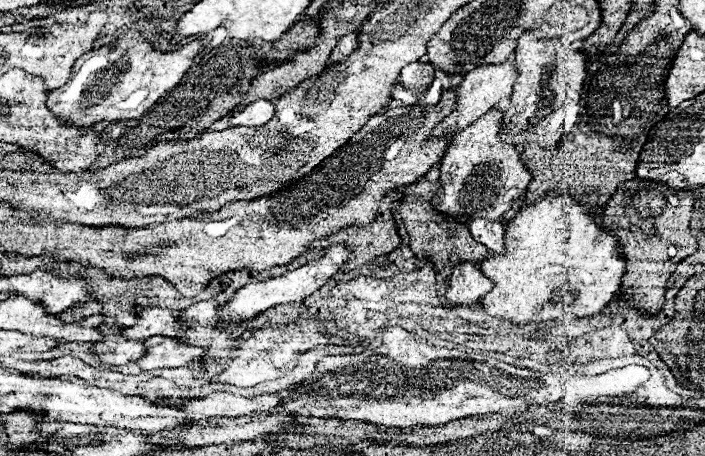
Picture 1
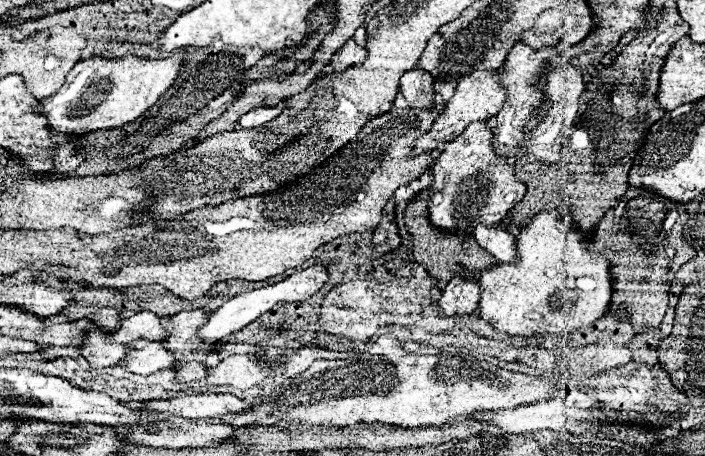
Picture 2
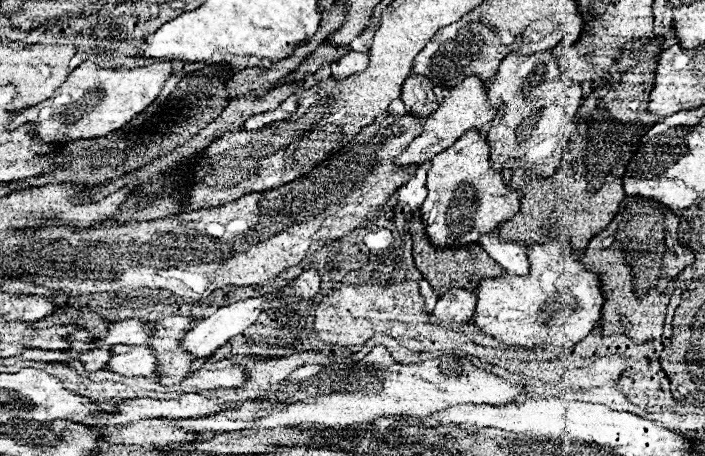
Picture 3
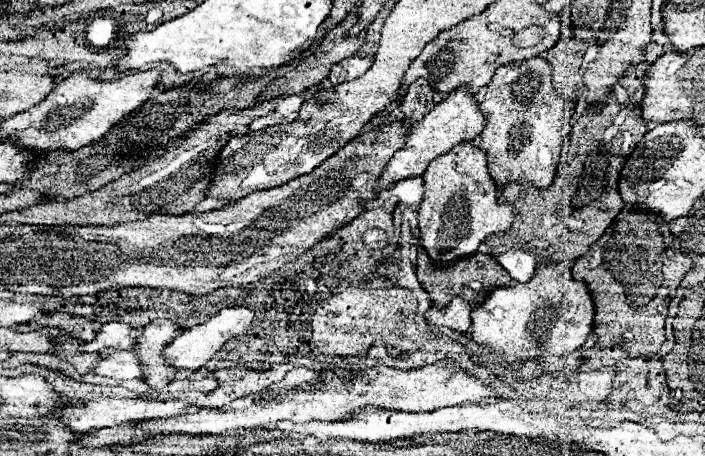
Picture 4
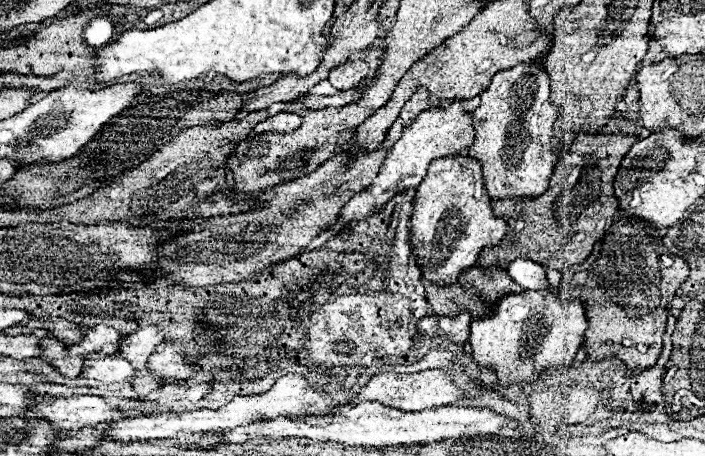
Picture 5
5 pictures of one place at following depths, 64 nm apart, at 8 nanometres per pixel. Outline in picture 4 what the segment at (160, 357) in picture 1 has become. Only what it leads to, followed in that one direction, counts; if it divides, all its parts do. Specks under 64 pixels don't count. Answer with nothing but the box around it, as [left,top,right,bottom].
[94,350,144,380]

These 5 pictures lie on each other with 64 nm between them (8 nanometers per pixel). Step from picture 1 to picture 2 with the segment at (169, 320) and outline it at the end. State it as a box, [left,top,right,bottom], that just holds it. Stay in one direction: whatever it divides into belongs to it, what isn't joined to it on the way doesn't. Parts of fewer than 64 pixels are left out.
[110,312,166,342]

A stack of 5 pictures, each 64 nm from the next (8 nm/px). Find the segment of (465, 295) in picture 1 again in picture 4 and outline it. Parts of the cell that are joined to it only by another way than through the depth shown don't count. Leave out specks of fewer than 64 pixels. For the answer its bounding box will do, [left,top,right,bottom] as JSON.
[426,296,472,332]

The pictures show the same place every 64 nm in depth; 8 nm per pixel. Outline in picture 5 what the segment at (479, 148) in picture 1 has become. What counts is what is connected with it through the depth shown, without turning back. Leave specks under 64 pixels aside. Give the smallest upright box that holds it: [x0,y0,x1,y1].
[408,154,508,284]

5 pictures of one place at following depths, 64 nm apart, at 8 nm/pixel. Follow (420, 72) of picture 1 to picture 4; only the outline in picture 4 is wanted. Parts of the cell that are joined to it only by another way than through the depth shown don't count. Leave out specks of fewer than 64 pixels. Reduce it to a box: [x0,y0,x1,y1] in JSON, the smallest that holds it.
[402,78,436,124]

